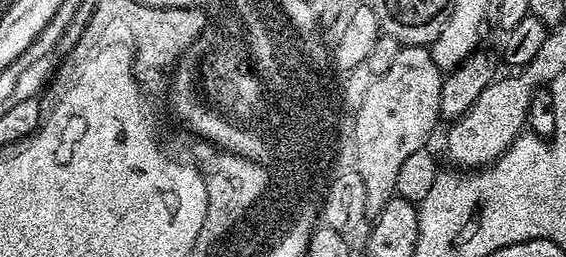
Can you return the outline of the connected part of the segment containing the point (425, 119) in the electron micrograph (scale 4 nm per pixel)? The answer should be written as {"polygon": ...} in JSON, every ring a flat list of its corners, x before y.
{"polygon":[[429,46,408,47,400,49,396,61,392,61,392,66,388,68,388,73,379,75,368,85,368,93,364,93,364,101,353,112,354,123,352,129,356,133,359,142,359,166,362,174,360,181,364,181,364,197,366,198,366,214,373,217,379,215,388,205,390,199,395,198,396,173,404,165,404,160,411,153,423,150,426,143,434,135,434,130,440,124,440,89,444,75,434,66,430,56]]}

